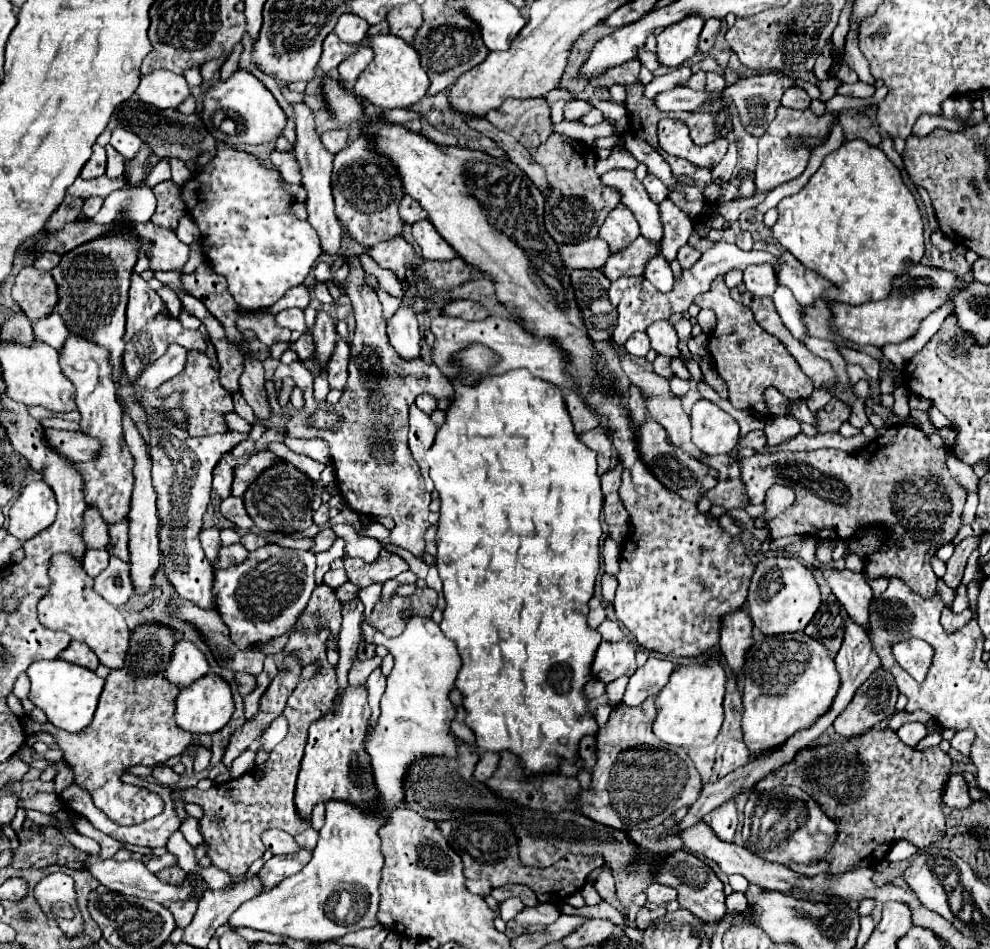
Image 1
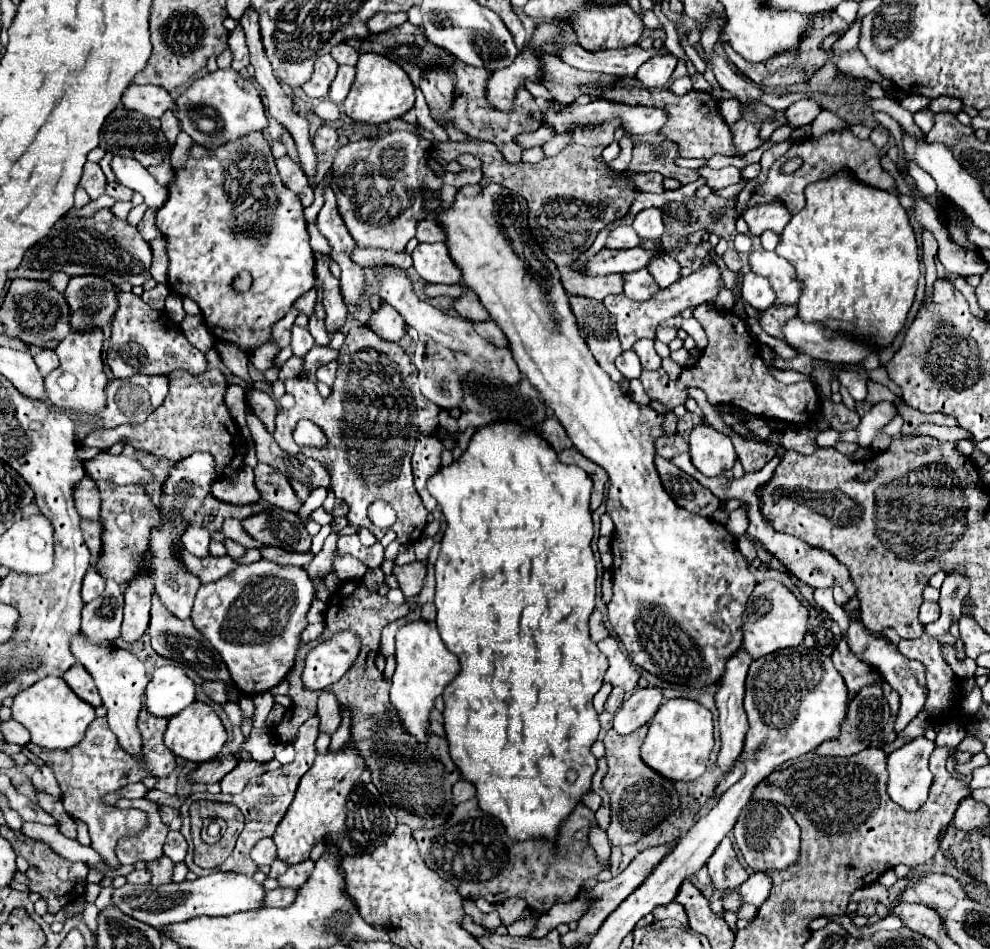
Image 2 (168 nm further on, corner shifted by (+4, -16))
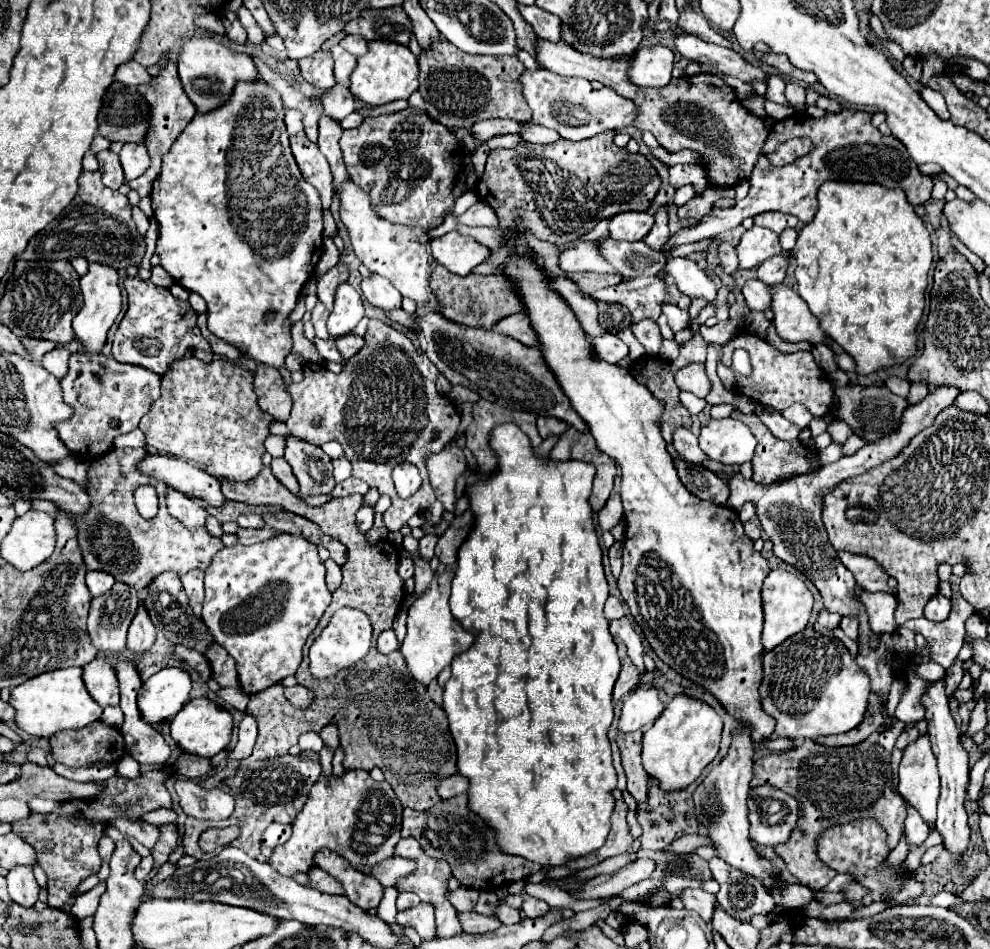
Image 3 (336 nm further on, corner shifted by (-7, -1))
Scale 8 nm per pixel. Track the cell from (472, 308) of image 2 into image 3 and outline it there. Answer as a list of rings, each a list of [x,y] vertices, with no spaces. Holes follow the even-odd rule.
[[[438,265],[436,271],[432,273],[430,279],[430,287],[432,291],[438,295],[440,303],[442,303],[442,315],[446,319],[470,325],[470,327],[484,327],[490,329],[496,321],[500,321],[502,317],[508,317],[516,311],[524,311],[520,299],[516,297],[512,285],[506,281],[506,277],[502,273],[492,273],[492,275],[454,275],[450,273],[446,267]]]

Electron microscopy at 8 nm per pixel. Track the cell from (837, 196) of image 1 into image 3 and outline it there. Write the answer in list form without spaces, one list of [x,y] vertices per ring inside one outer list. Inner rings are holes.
[[[826,181],[818,189],[818,213],[816,217],[804,225],[798,233],[798,241],[792,249],[792,255],[796,259],[796,279],[798,279],[798,295],[808,303],[810,311],[820,319],[822,331],[836,341],[846,353],[850,353],[856,359],[856,373],[858,375],[870,375],[882,367],[890,367],[896,363],[902,363],[904,359],[912,357],[916,353],[916,327],[920,323],[922,311],[924,311],[924,293],[928,285],[928,269],[932,263],[932,245],[930,235],[924,225],[924,221],[916,215],[914,207],[906,199],[906,193],[902,193],[898,187],[888,189],[878,183],[854,183],[854,181]]]

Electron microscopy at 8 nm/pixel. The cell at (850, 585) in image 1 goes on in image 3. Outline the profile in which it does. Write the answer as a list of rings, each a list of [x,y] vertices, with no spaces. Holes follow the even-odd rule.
[[[932,681],[924,695],[920,697],[920,703],[926,711],[926,721],[928,721],[928,735],[932,741],[932,751],[938,761],[938,771],[942,779],[942,791],[938,799],[938,817],[936,817],[936,829],[944,837],[944,847],[954,855],[954,859],[960,857],[960,853],[966,851],[968,837],[970,837],[970,827],[968,827],[968,817],[964,811],[964,799],[966,799],[966,785],[968,785],[968,753],[960,743],[960,731],[956,727],[956,721],[950,713],[948,707],[948,695],[946,695],[946,683]]]

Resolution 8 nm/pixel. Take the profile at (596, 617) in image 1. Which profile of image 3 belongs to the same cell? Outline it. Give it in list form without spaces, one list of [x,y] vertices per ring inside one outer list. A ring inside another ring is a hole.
[[[610,595],[610,597],[608,597],[608,601],[606,601],[606,607],[604,607],[604,615],[606,615],[606,619],[608,619],[608,621],[624,617],[622,601],[620,601],[620,599],[616,599],[614,595]]]

